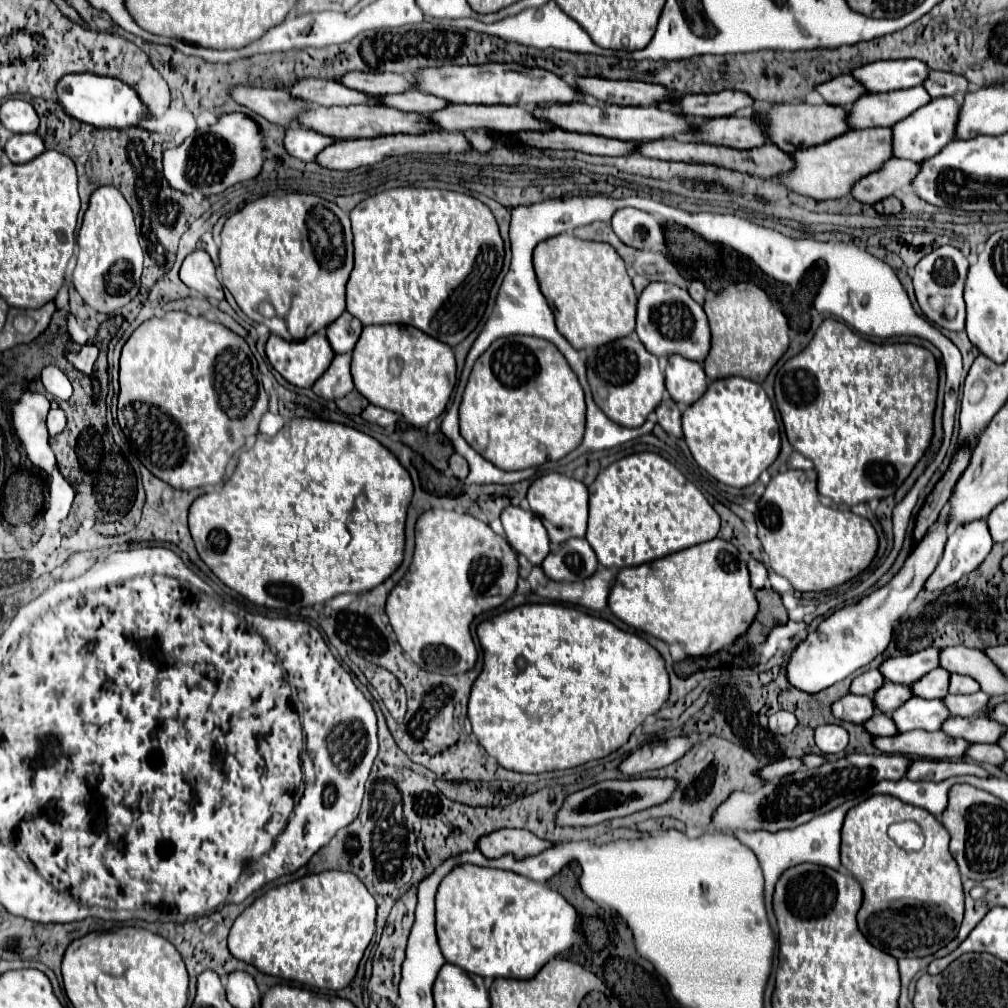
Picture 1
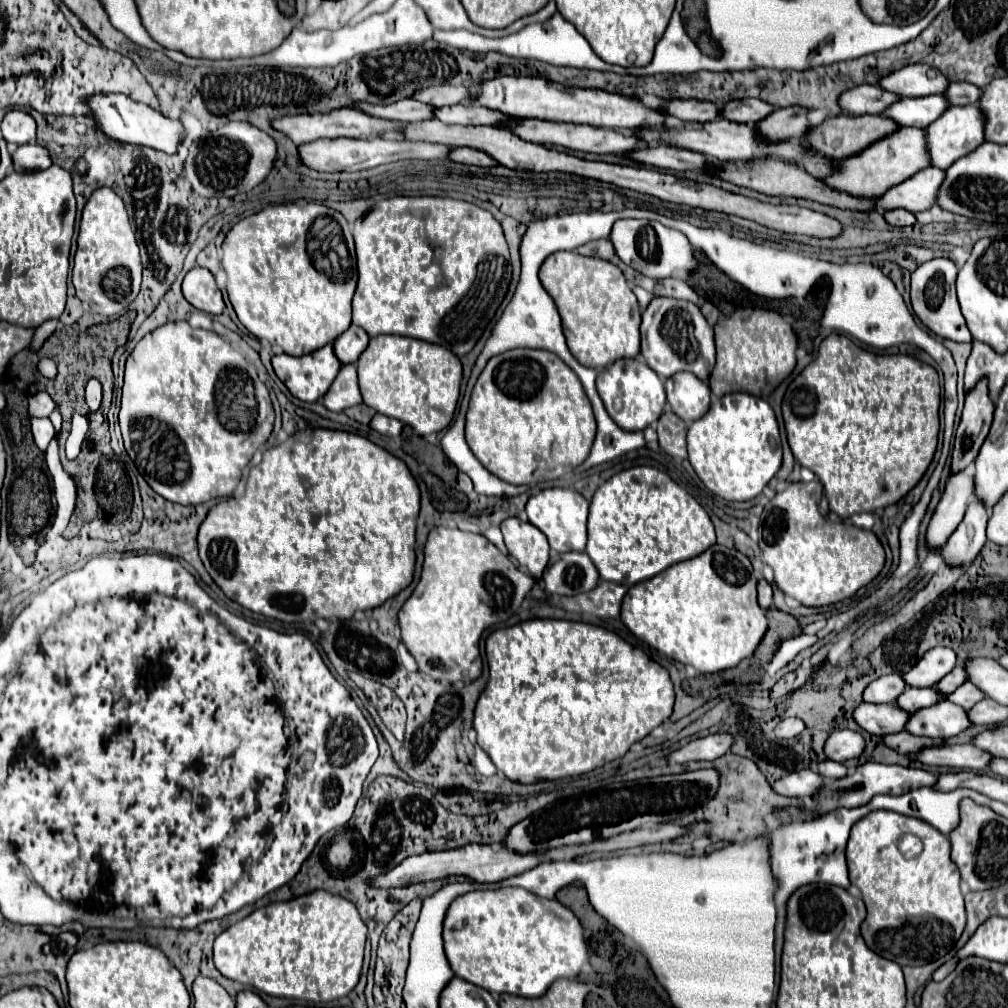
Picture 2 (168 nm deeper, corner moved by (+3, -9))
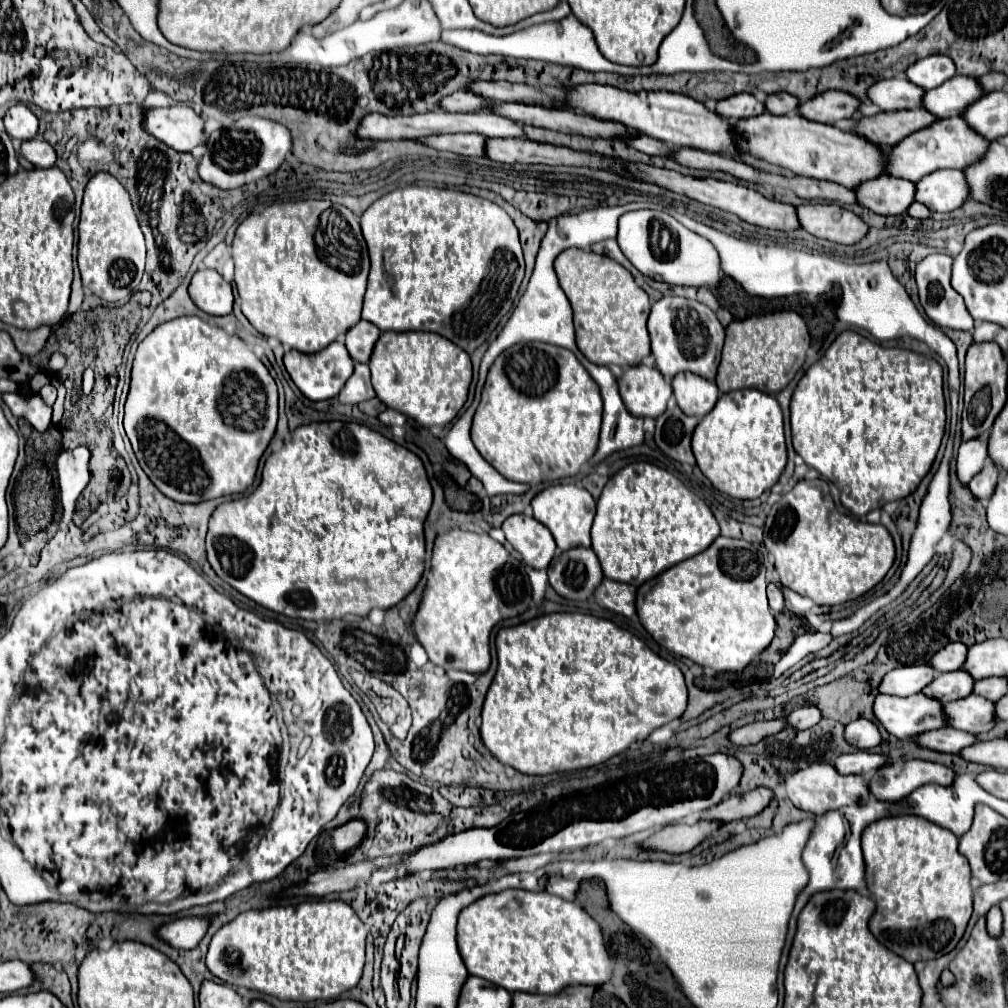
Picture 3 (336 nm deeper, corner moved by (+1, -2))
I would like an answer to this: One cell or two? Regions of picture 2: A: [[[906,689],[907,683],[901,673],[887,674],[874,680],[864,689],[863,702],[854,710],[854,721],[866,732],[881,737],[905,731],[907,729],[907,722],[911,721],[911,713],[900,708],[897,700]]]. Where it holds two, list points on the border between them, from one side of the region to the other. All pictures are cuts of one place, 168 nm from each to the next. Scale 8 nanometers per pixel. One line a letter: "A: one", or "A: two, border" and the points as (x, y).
A: two, border (863, 701), (880, 703), (896, 703)

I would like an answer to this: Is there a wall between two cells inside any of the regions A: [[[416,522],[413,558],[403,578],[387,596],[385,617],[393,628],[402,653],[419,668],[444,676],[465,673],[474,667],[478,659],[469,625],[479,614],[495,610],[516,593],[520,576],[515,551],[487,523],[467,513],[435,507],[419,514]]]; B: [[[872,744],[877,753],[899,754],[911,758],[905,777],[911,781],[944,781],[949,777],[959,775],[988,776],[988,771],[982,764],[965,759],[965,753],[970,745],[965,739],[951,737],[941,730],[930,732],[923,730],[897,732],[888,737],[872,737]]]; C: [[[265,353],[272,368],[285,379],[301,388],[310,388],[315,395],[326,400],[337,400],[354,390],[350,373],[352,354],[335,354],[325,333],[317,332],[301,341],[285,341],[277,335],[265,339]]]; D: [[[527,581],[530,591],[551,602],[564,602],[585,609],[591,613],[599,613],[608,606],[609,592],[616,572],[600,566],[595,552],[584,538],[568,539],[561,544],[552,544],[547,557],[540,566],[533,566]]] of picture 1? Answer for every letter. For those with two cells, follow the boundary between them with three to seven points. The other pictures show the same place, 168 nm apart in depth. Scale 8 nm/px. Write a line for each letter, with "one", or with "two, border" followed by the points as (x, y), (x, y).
A: one
B: two, border (911, 758), (938, 759), (964, 759)
C: two, border (335, 354), (324, 371), (310, 388)
D: two, border (599, 565), (589, 576), (575, 581), (553, 580), (540, 566)

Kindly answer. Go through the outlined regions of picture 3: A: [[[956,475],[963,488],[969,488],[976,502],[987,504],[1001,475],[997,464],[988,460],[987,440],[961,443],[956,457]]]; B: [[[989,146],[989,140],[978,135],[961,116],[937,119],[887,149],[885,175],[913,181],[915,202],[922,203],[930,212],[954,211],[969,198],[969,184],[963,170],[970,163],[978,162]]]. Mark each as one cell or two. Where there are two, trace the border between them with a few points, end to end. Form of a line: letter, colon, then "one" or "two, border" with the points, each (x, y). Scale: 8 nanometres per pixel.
A: two, border (987, 459), (981, 469), (969, 481), (968, 487)
B: two, border (962, 170), (937, 169), (914, 182)

